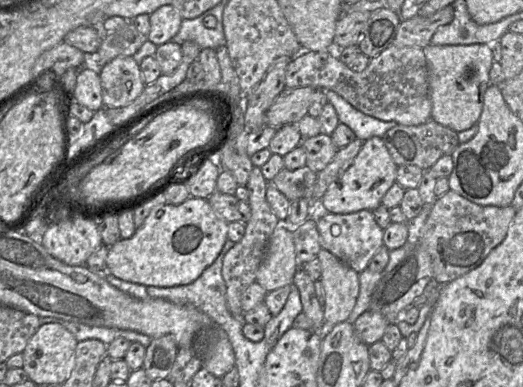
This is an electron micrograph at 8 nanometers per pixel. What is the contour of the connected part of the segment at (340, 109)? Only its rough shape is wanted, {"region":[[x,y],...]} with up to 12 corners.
{"region":[[324,90],[338,120],[365,141],[395,127],[354,108],[340,95]]}

